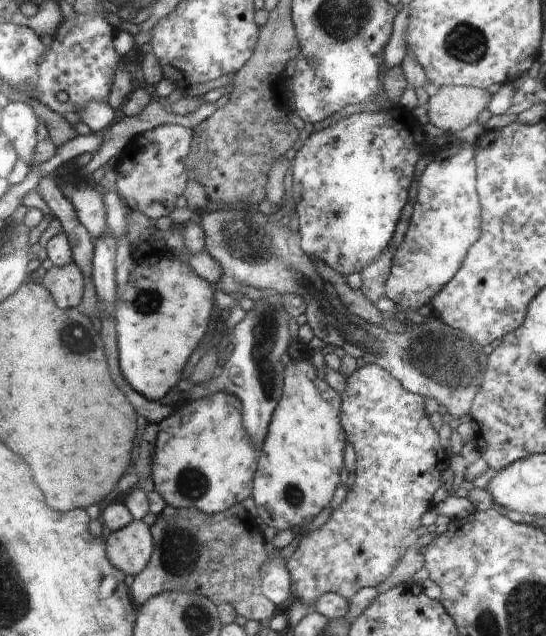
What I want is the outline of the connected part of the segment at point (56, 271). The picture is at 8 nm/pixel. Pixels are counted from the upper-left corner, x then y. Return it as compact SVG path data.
M77 262L65 267L55 265L47 272L43 283L54 293L63 309L76 308L84 303L87 282Z

